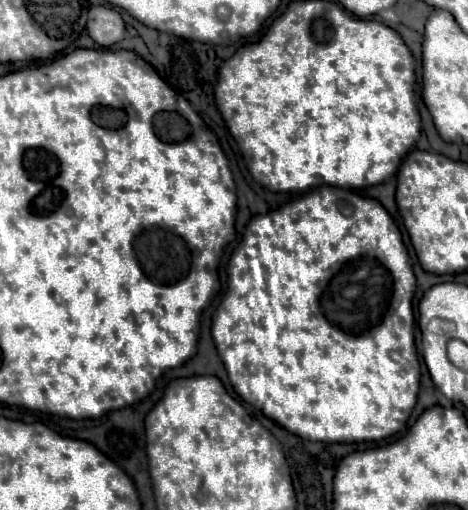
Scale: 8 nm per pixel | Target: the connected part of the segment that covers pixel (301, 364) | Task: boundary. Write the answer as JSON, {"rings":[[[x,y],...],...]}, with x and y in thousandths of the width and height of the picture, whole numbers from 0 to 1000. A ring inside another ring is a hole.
{"rings":[[[675,369],[658,380],[650,380],[637,392],[624,392],[620,400],[600,404],[588,412],[543,424],[530,439],[530,455],[521,467],[521,478],[513,494],[500,498],[491,525],[487,525],[487,573],[476,582],[470,600],[462,608],[453,627],[453,659],[462,686],[487,725],[487,741],[496,761],[504,765],[517,784],[551,800],[564,816],[594,827],[615,847],[667,863],[667,867],[795,867],[795,863],[821,863],[838,851],[855,847],[893,780],[897,765],[897,710],[889,694],[885,671],[885,647],[889,624],[880,600],[889,569],[889,545],[880,533],[880,522],[872,514],[872,494],[863,486],[859,463],[842,431],[829,424],[825,408],[799,392],[756,380],[752,373],[735,369]],[[722,400],[748,400],[756,404],[756,416],[748,424],[731,424],[722,412]],[[624,431],[658,431],[645,439],[641,467],[628,463],[620,451]]]}

